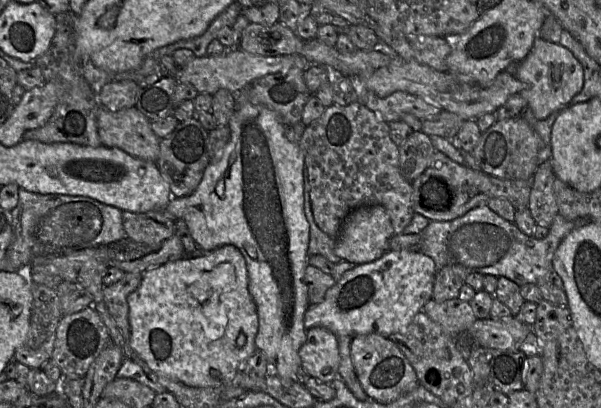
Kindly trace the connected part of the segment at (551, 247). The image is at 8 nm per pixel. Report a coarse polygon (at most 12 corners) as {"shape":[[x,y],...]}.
{"shape":[[481,204],[430,221],[420,252],[463,281],[479,273],[518,286],[563,281],[552,260],[583,223],[557,214],[527,236]]}

